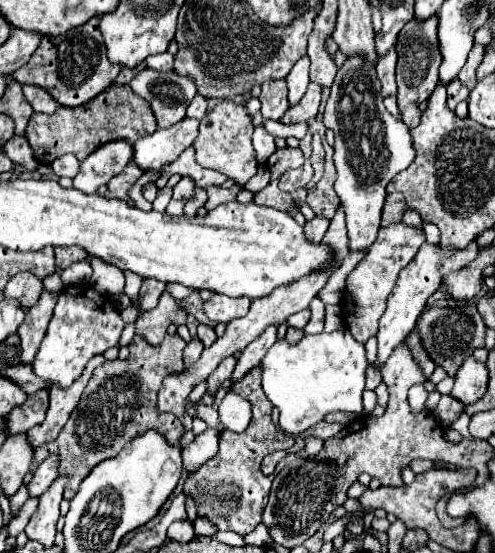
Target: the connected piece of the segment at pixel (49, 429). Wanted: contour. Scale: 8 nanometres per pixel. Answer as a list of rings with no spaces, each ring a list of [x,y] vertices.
[[[98,355],[98,357],[92,357],[84,369],[84,373],[78,377],[78,381],[74,381],[74,385],[70,385],[70,389],[58,389],[58,385],[50,387],[50,407],[48,407],[48,413],[46,413],[46,419],[42,421],[42,425],[36,425],[28,431],[28,437],[30,437],[30,443],[34,447],[42,445],[42,443],[48,443],[52,441],[60,429],[66,425],[70,413],[74,411],[74,407],[78,405],[80,401],[80,395],[84,391],[84,387],[88,385],[94,369],[98,365],[102,365],[104,355]]]

